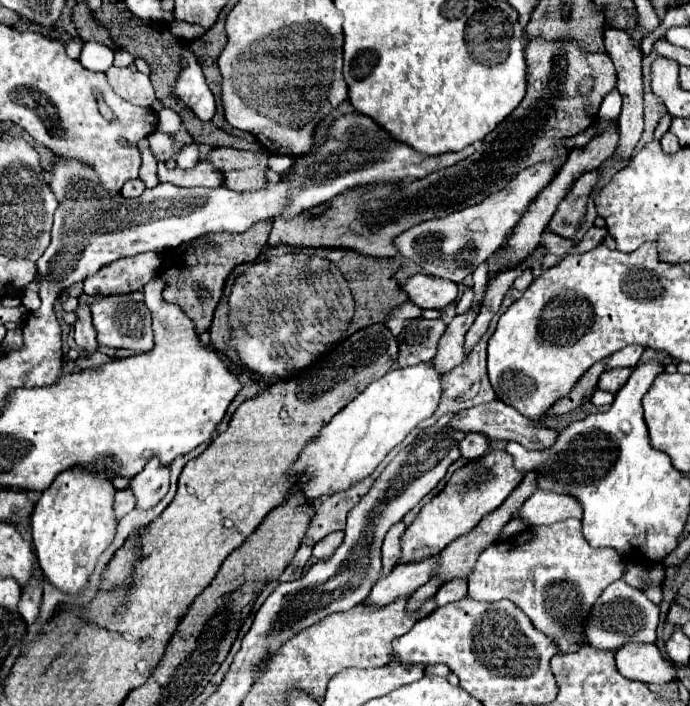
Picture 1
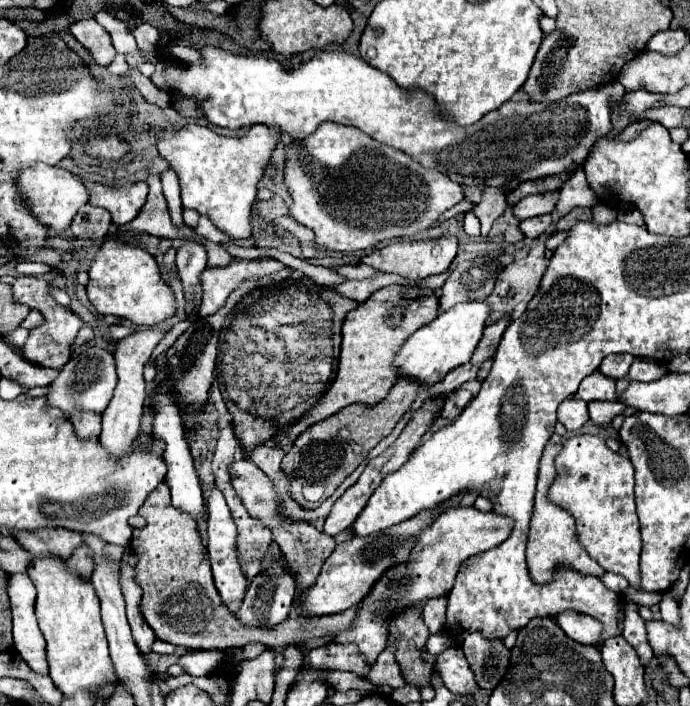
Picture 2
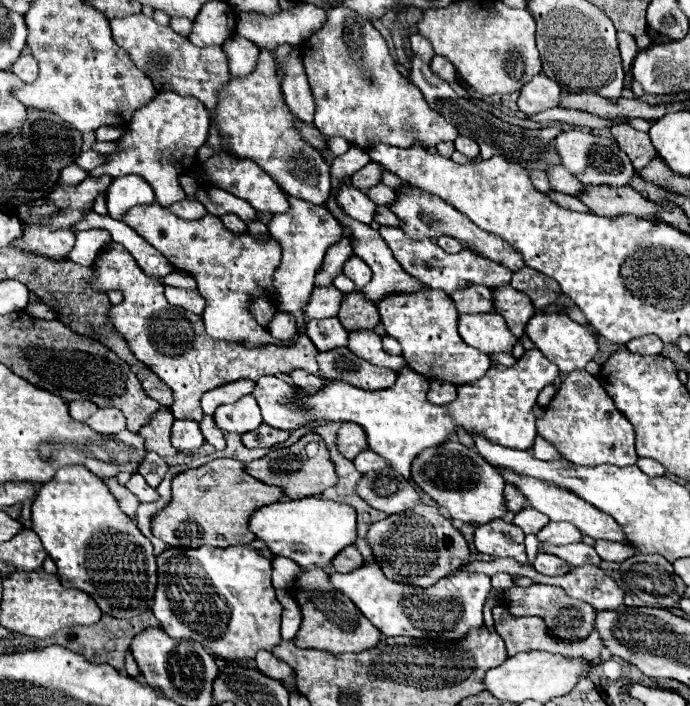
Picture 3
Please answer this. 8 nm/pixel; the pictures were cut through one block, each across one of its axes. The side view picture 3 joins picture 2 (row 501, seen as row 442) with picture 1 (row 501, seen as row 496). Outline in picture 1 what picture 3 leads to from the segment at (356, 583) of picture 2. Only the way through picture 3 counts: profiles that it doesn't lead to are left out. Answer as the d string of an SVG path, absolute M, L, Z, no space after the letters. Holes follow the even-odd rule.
M490 450L480 460L472 460L464 468L456 470L446 488L432 498L412 526L402 536L402 564L420 562L430 556L438 556L450 542L468 534L486 514L494 512L508 494L522 482L524 472L514 466L512 456L506 450Z

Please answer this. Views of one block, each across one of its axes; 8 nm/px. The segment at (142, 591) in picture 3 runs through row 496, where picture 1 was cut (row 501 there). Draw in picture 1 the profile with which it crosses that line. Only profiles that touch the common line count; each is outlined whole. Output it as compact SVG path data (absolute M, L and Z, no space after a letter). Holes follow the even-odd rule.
M76 466L60 472L34 504L30 524L38 564L44 576L66 594L82 592L98 556L114 540L118 526L114 516L114 494L116 488L108 476L84 466Z

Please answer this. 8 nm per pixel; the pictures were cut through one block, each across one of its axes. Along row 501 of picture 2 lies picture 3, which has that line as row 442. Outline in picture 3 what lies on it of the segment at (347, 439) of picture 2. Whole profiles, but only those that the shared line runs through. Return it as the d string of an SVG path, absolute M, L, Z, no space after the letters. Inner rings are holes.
M310 432L308 436L302 436L300 442L288 448L274 450L260 460L252 460L250 464L246 464L246 472L262 480L264 484L280 486L288 498L304 498L304 496L322 494L326 488L330 488L338 480L336 468L334 468L334 462L330 460L330 452L326 444L314 432Z

